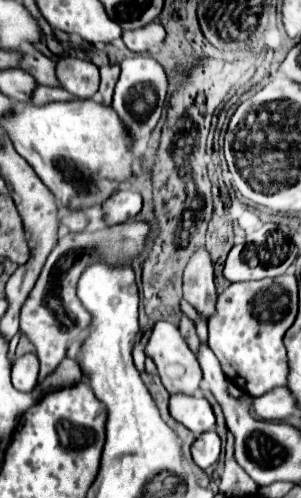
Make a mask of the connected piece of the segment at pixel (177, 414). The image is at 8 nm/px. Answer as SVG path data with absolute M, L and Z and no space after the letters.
M178 392L170 396L168 408L170 408L170 416L176 422L182 422L196 436L200 436L202 432L214 430L216 418L214 418L212 406L204 396L190 396L190 394Z

